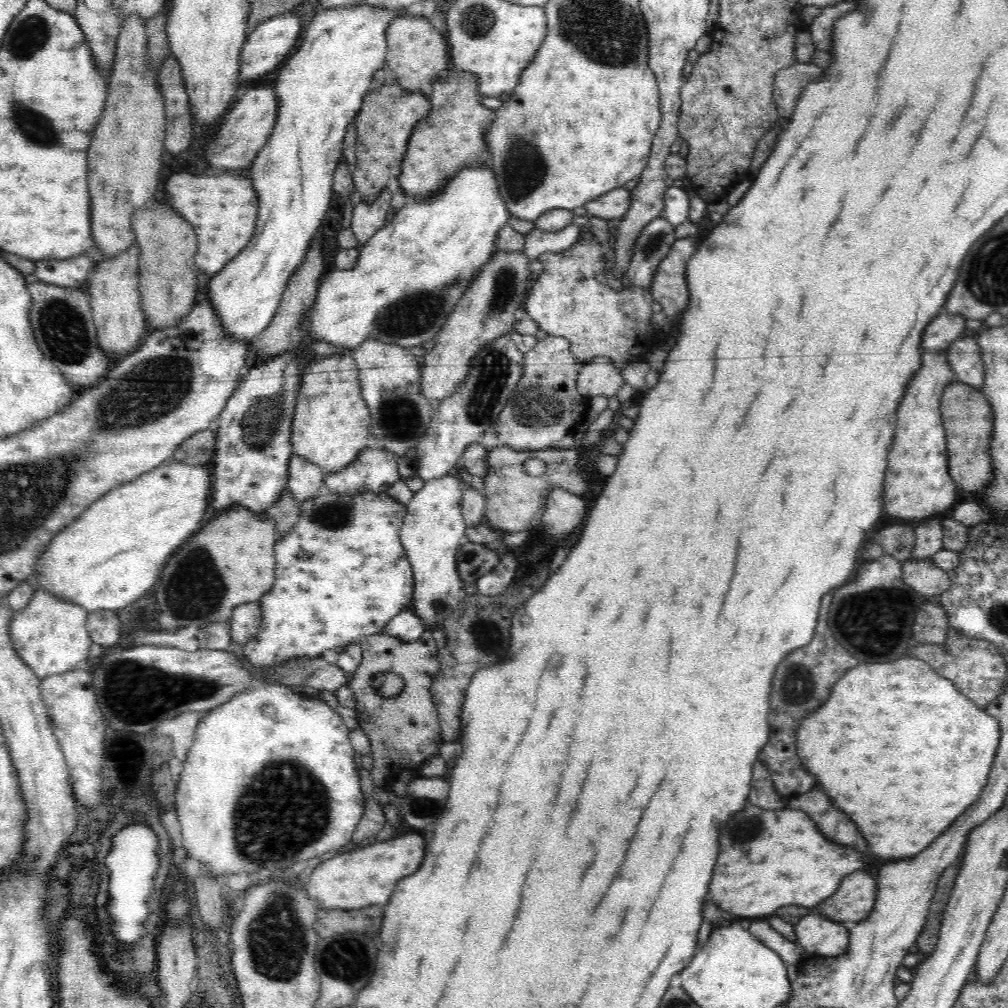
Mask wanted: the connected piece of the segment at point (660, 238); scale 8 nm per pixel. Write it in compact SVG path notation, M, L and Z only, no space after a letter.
M663 216L641 228L631 250L631 259L625 275L632 285L648 289L660 262L668 256L677 241L676 227Z

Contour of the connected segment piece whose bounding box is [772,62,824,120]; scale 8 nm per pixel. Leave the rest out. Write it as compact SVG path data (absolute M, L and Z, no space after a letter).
M800 63L779 70L774 78L774 100L777 106L777 113L790 120L792 112L796 108L796 102L800 100L804 88L814 80L820 80L824 76L824 69L814 63Z

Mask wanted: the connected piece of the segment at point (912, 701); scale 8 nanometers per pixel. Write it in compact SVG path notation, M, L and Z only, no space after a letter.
M900 658L896 662L886 662L886 664L860 664L852 670L848 670L832 688L830 700L818 708L814 714L810 714L800 730L798 730L798 756L802 758L804 766L816 776L818 784L826 790L826 794L832 798L832 802L844 810L854 824L860 828L864 838L868 838L868 848L880 858L912 858L924 848L928 848L940 834L946 832L952 822L962 816L982 794L988 774L992 768L992 762L996 756L1000 740L1000 723L994 716L990 716L984 709L974 704L967 696L964 696L952 681L940 676L930 665L923 660L916 658Z

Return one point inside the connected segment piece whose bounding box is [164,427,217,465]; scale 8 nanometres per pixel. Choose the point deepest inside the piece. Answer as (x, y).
(198, 449)

